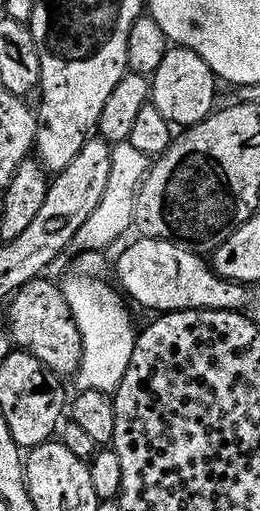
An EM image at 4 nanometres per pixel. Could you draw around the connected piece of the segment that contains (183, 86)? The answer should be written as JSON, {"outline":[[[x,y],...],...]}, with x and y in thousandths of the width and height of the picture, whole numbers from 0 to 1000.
{"outline":[[[662,94],[642,100],[631,119],[581,155],[577,200],[665,249],[758,247],[835,213],[831,166],[831,145],[808,125],[777,117],[777,110],[762,110],[742,98]]]}

